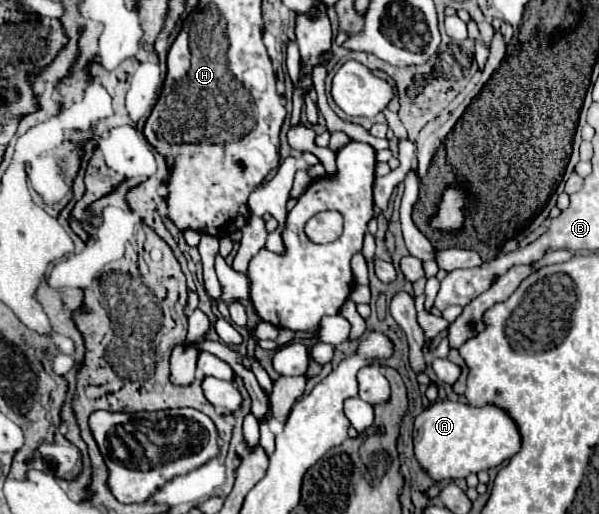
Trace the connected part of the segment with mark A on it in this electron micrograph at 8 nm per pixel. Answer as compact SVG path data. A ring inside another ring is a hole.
M437 400L425 408L413 426L413 452L419 466L435 480L457 480L471 472L489 470L503 464L521 448L515 422L497 406L469 406L461 402Z

